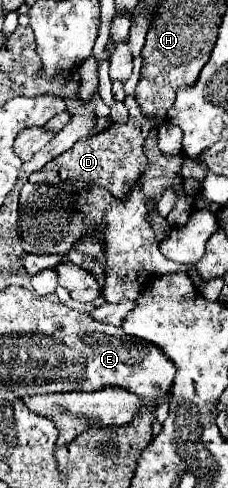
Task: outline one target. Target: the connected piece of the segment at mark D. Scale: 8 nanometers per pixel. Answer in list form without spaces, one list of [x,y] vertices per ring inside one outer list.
[[[126,97],[124,105],[130,113],[126,123],[112,123],[108,129],[96,133],[94,137],[80,139],[70,151],[62,153],[58,159],[50,161],[46,167],[32,173],[28,177],[28,181],[30,183],[62,183],[62,181],[66,181],[66,183],[74,185],[76,189],[102,185],[118,199],[126,197],[126,191],[130,191],[130,187],[136,183],[136,179],[146,169],[148,159],[142,151],[142,143],[144,143],[152,123],[142,115],[140,109],[136,109],[134,97]]]

